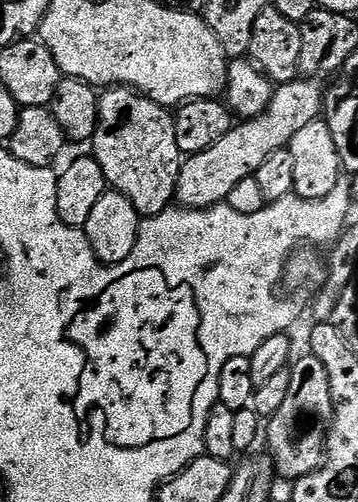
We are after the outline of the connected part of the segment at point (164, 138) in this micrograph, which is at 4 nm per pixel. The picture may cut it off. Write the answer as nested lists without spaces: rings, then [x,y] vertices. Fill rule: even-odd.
[[[112,87],[99,95],[99,120],[95,136],[89,140],[93,157],[101,165],[110,190],[119,191],[129,201],[141,217],[154,217],[172,206],[177,189],[181,153],[177,149],[175,117],[168,108],[157,105],[146,95],[125,87]]]

